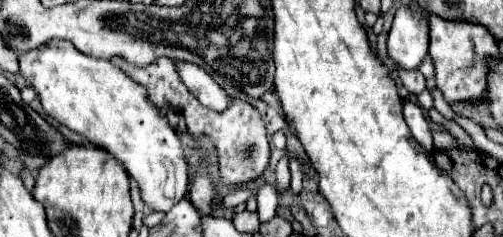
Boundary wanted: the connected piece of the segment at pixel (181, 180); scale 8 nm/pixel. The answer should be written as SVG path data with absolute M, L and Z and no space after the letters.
M50 41L48 45L40 45L40 49L32 49L32 53L22 53L18 57L20 73L24 79L36 89L38 97L48 115L52 115L58 123L66 125L68 129L84 135L88 141L102 145L114 157L124 161L128 175L136 181L142 201L152 211L170 211L174 203L186 197L188 193L188 161L182 151L180 137L176 129L168 123L168 117L160 115L160 109L148 101L146 89L132 81L124 71L114 67L110 61L92 59L82 55L72 43L68 41Z

